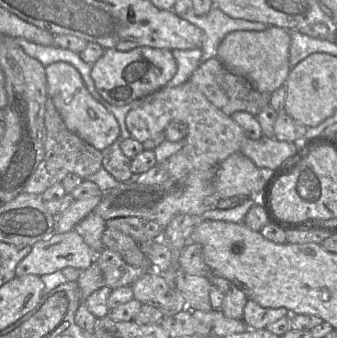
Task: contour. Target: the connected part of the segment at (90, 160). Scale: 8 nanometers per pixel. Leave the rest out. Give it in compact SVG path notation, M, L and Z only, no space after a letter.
M49 96L45 104L44 123L46 128L45 154L24 186L23 192L42 194L47 188L61 182L67 174L73 173L85 180L87 176L96 173L102 167L102 152L67 129Z

